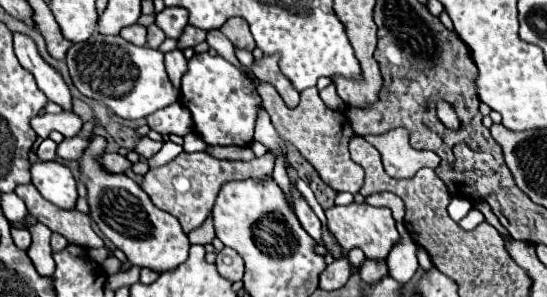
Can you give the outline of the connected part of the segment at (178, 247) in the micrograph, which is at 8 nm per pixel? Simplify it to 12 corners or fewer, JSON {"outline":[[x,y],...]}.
{"outline":[[103,137],[81,157],[91,219],[155,273],[191,246],[179,221],[129,177],[101,169]]}

